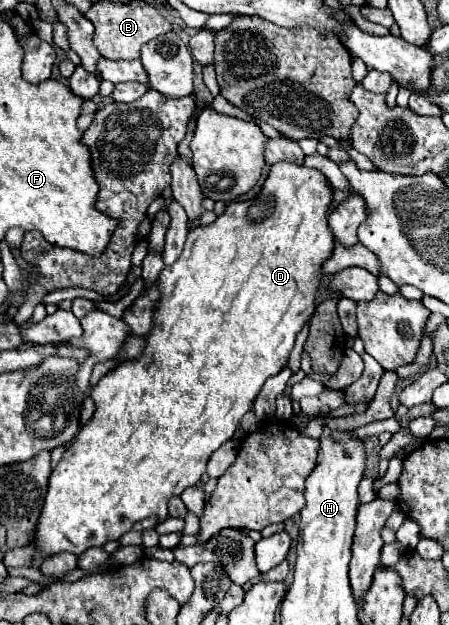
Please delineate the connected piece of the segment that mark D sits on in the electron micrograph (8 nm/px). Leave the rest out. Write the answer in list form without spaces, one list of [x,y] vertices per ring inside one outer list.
[[[278,162],[272,166],[260,194],[252,200],[246,200],[242,204],[230,202],[226,206],[226,212],[216,218],[216,222],[208,226],[196,226],[188,232],[184,252],[180,258],[162,270],[158,276],[160,282],[160,292],[162,300],[156,306],[154,312],[154,328],[146,336],[146,348],[140,358],[136,360],[126,360],[122,362],[116,370],[108,372],[98,386],[90,392],[90,398],[94,400],[96,412],[88,420],[86,426],[80,428],[80,432],[74,436],[74,440],[68,444],[62,460],[50,474],[48,482],[48,494],[44,500],[44,508],[38,520],[38,530],[34,532],[34,548],[42,552],[46,558],[60,554],[60,552],[72,552],[80,556],[92,546],[104,546],[106,542],[118,540],[122,534],[132,530],[132,526],[144,518],[150,518],[152,514],[158,516],[162,522],[168,518],[166,504],[172,496],[180,496],[188,486],[196,486],[200,482],[202,474],[206,472],[206,462],[212,456],[214,450],[218,450],[224,442],[228,442],[240,424],[240,418],[252,408],[254,398],[258,396],[260,388],[270,376],[276,376],[286,364],[290,350],[294,348],[294,338],[302,330],[302,326],[312,318],[314,314],[314,296],[316,290],[320,288],[320,266],[326,258],[330,258],[334,250],[334,236],[328,228],[328,218],[326,210],[332,200],[332,190],[326,184],[326,178],[320,170],[306,168],[306,166],[296,166],[290,162]]]

